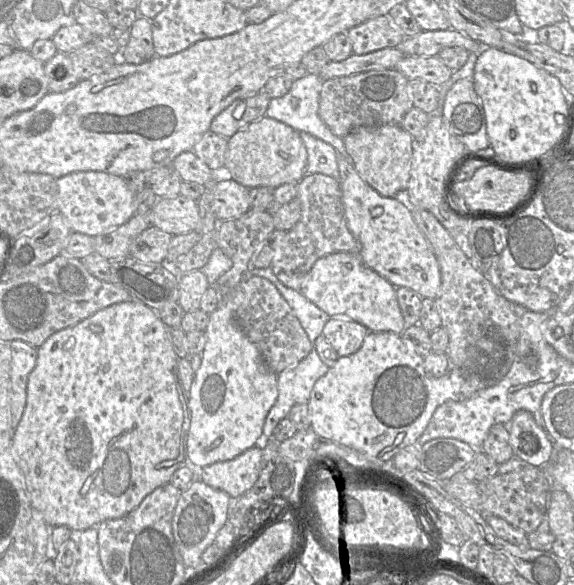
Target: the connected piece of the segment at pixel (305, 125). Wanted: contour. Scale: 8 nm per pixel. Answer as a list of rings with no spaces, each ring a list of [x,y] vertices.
[[[310,73],[302,78],[294,80],[290,90],[284,96],[270,99],[265,115],[285,123],[298,132],[306,132],[325,141],[351,163],[351,157],[345,149],[343,138],[334,135],[318,115],[319,97],[323,81],[324,79],[319,75]]]

